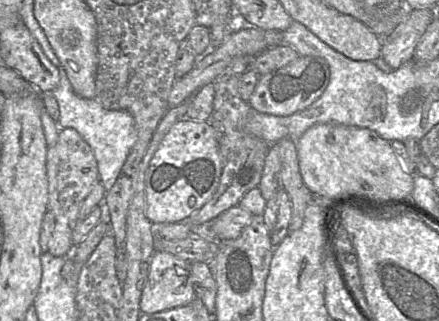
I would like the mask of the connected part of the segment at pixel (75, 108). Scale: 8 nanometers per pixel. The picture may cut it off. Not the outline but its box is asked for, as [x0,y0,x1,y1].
[51,68,137,192]

